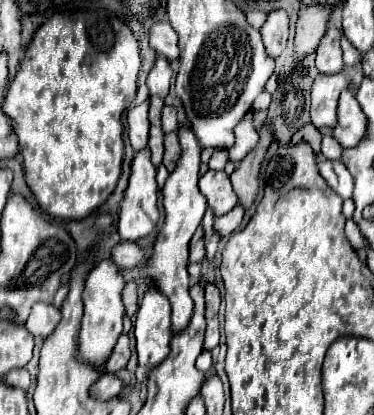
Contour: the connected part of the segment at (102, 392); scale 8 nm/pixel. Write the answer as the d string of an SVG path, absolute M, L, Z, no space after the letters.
M104 373L104 375L96 381L96 385L92 385L90 393L92 393L92 397L96 397L96 399L114 399L114 397L118 397L118 395L122 393L122 389L124 389L124 383L122 383L116 375Z

